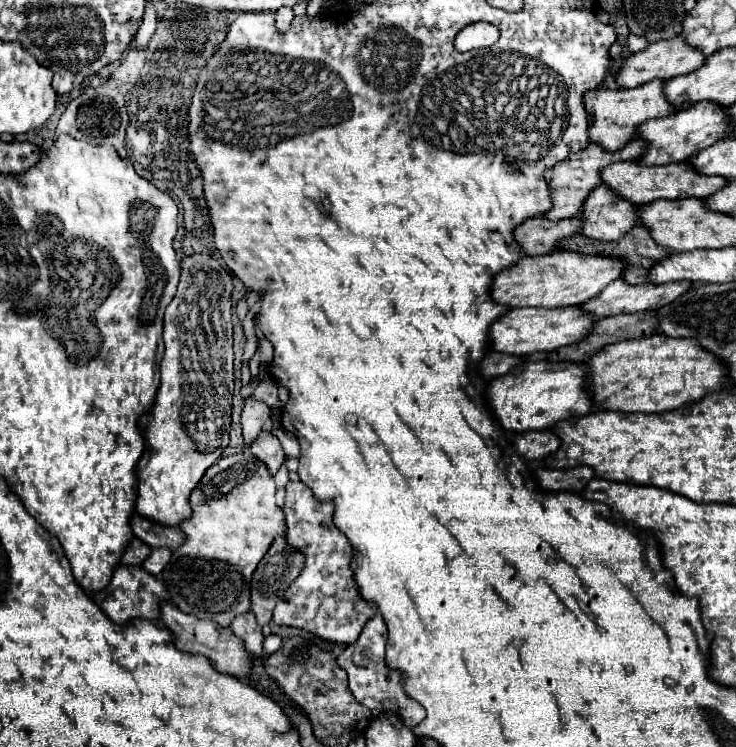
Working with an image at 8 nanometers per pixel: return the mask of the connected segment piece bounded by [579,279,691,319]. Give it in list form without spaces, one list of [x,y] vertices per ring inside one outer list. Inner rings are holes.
[[[617,279],[609,283],[599,295],[581,303],[579,307],[589,313],[593,319],[603,319],[621,313],[639,313],[651,311],[683,295],[691,283],[665,283],[665,285],[627,285]]]

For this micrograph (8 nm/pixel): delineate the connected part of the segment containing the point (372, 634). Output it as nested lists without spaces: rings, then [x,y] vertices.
[[[377,613],[363,627],[359,639],[353,645],[343,649],[337,663],[347,671],[349,689],[351,689],[353,697],[357,699],[357,703],[361,703],[369,709],[383,709],[387,713],[399,715],[403,719],[403,723],[413,729],[417,723],[421,723],[421,719],[425,719],[425,711],[419,703],[413,703],[413,699],[409,699],[405,695],[405,691],[399,683],[399,673],[397,671],[387,671],[389,667],[385,667],[385,641],[387,641],[387,627],[381,619],[381,613]]]

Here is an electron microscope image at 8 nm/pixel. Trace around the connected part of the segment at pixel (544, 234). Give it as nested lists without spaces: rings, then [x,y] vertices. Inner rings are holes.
[[[533,217],[513,229],[513,239],[525,251],[525,255],[537,257],[555,251],[555,243],[559,239],[575,233],[577,233],[577,219],[549,221],[543,217]]]

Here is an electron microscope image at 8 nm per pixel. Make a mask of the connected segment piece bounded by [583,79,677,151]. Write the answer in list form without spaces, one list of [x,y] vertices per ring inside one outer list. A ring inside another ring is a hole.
[[[651,81],[635,89],[593,89],[583,93],[583,103],[587,109],[587,115],[591,119],[589,123],[589,143],[595,143],[603,147],[605,151],[617,151],[627,141],[635,137],[635,127],[641,125],[641,121],[647,121],[651,117],[665,117],[677,109],[667,103],[663,95],[663,83],[665,81]]]

